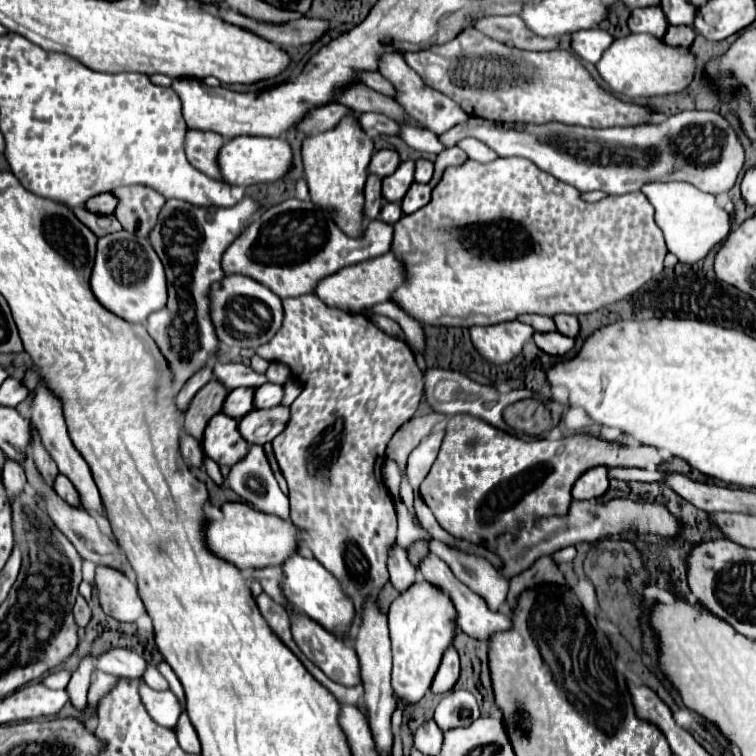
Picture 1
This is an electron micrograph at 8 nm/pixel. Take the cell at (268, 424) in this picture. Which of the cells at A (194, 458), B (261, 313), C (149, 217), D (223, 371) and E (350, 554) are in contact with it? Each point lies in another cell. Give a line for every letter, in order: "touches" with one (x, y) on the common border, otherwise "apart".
A: apart
B: apart
C: apart
D: apart
E: touches (284, 426)

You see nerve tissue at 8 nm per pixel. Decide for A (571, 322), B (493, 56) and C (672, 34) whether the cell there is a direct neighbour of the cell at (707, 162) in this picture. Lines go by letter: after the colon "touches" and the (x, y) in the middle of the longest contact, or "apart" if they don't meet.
A: apart
B: touches (558, 122)
C: apart

